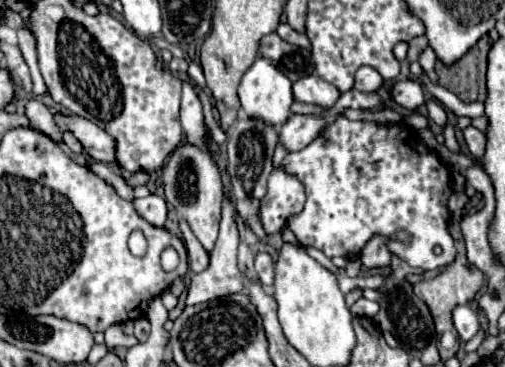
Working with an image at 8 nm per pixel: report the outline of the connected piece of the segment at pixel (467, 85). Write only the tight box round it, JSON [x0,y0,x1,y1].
[435,36,489,102]

